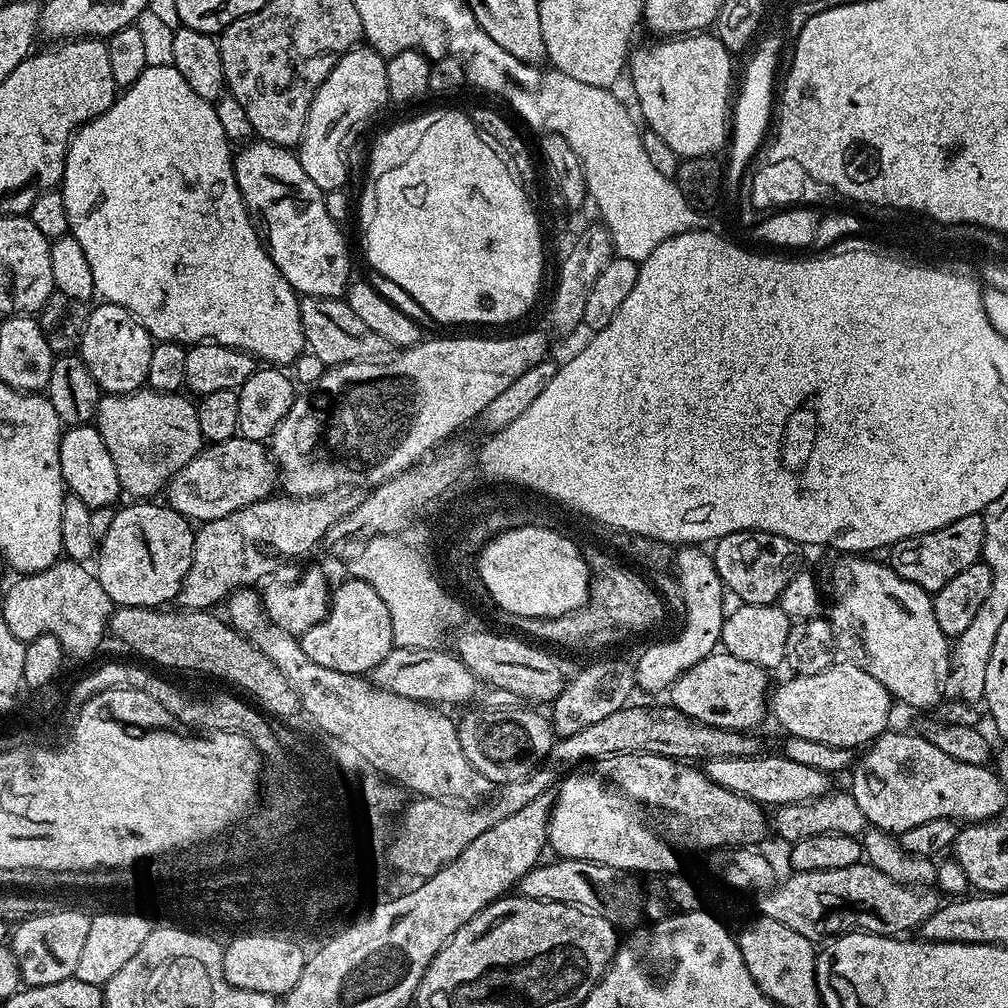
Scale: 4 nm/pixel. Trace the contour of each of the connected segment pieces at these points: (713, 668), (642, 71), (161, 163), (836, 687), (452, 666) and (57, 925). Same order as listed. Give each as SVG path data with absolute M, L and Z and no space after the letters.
M718 650L695 663L674 681L668 689L668 702L699 724L750 732L768 714L770 684L768 688L767 676L767 671L756 663L745 662Z
M689 34L679 38L664 38L656 43L660 44L648 44L645 48L640 49L637 47L630 56L630 73L633 78L635 93L638 94L638 100L641 102L645 125L651 131L656 132L658 138L662 138L662 142L666 142L666 146L670 146L670 150L674 150L677 156L681 158L713 155L717 151L715 148L720 148L723 144L725 147L726 141L730 136L730 97L734 92L734 80L732 84L733 53L729 52L726 46L722 46L722 42L714 34Z
M149 63L148 67L142 70L142 74L138 74L138 82L134 82L117 95L110 110L106 110L89 124L77 128L76 133L72 135L72 141L68 143L62 191L70 234L76 239L78 246L82 246L86 262L90 262L90 274L94 274L96 296L101 301L126 309L135 320L142 322L153 341L173 340L176 344L185 346L211 342L248 352L255 356L257 361L267 362L272 366L291 366L306 348L300 317L300 296L268 257L261 233L249 216L248 207L244 205L244 199L238 190L233 159L234 152L218 122L215 103L194 94L190 82L186 82L186 78L182 78L182 74L178 74L178 70L173 68L171 63Z
M841 659L818 674L792 674L787 678L789 680L785 684L780 684L777 688L775 685L770 696L770 712L772 716L776 715L777 722L785 728L788 736L811 738L813 742L826 742L826 746L860 750L871 745L883 732L889 731L888 719L891 718L894 707L892 695L886 690L886 686L882 686L882 682L878 682L878 678L866 674L862 666L852 663L851 660Z
M397 648L393 650L372 669L370 679L380 689L390 690L391 693L399 694L402 697L430 703L434 706L446 706L444 704L462 704L470 701L476 694L480 681L470 668L451 651L444 652L442 648Z
M76 908L53 910L38 918L17 923L10 932L10 947L18 962L21 981L27 987L50 986L50 982L73 979L90 931L92 916Z

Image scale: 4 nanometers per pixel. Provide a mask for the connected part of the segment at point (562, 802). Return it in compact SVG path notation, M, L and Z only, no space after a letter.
M658 754L604 756L579 770L569 771L559 781L555 793L556 801L548 819L547 847L551 851L553 848L557 857L610 866L624 874L676 874L684 860L680 852L708 854L718 848L756 846L770 832L770 820L764 817L765 809L761 805L720 786L691 763Z

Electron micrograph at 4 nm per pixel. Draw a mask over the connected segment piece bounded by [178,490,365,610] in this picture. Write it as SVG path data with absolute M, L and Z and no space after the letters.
M341 490L328 492L324 496L298 496L284 500L269 498L254 502L242 510L234 510L234 514L226 514L226 518L203 521L194 532L196 541L190 558L190 570L186 572L180 587L179 607L184 610L212 610L217 607L215 604L223 605L239 588L259 585L285 564L299 561L299 556L306 555L319 540L323 541L329 530L364 498L365 493L360 490Z

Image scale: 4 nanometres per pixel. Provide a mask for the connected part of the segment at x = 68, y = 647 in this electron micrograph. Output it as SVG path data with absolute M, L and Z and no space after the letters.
M61 558L46 570L30 572L16 578L4 596L2 619L6 626L10 626L10 634L14 634L14 638L27 642L42 634L50 634L58 638L69 657L92 656L96 652L96 647L103 642L104 632L106 636L109 631L113 611L114 605L110 594L102 590L102 582L98 582L95 571L81 561Z

